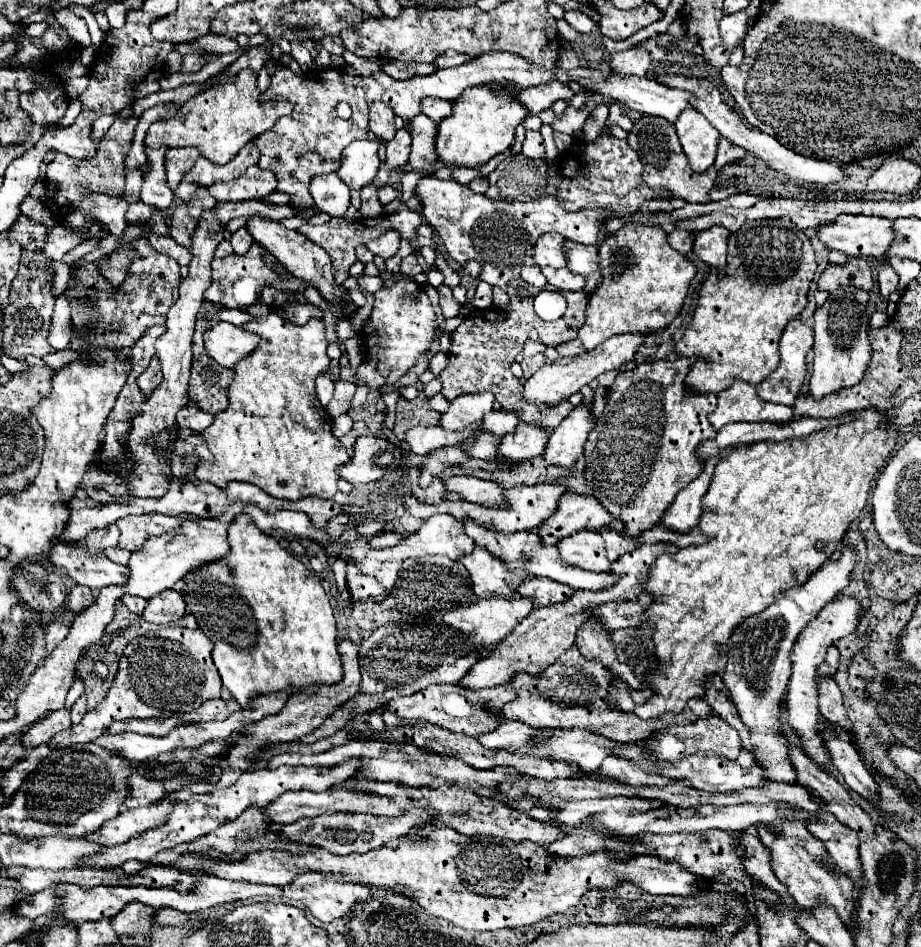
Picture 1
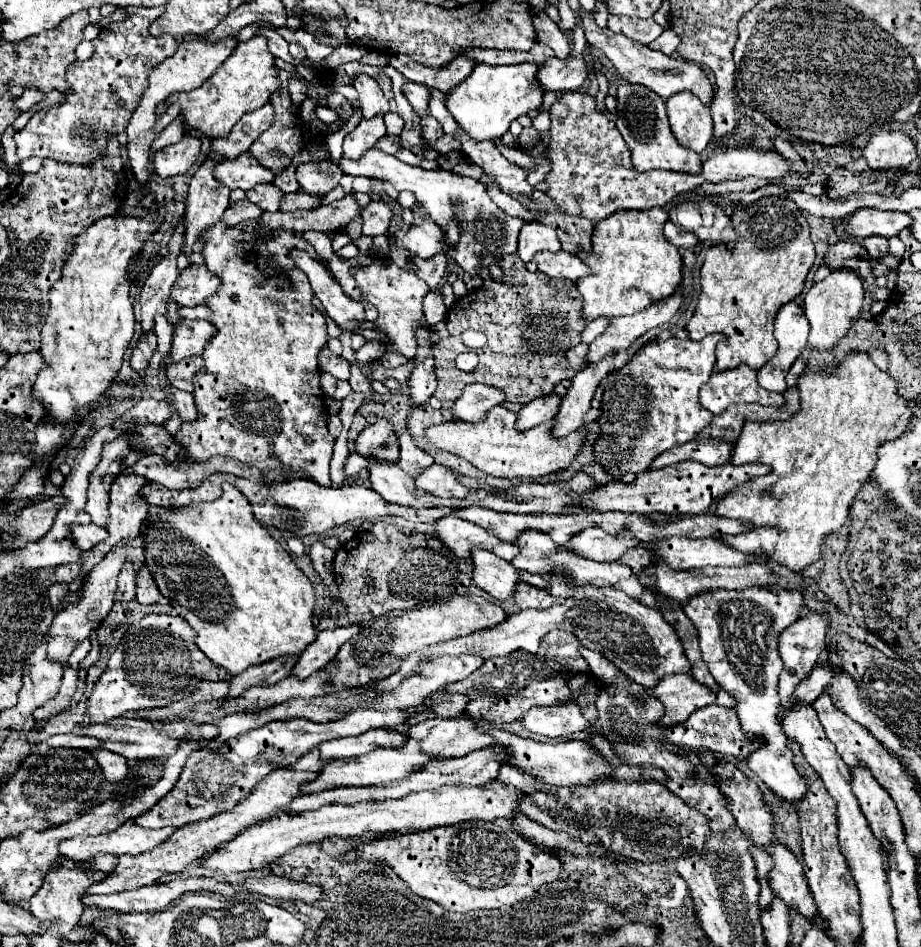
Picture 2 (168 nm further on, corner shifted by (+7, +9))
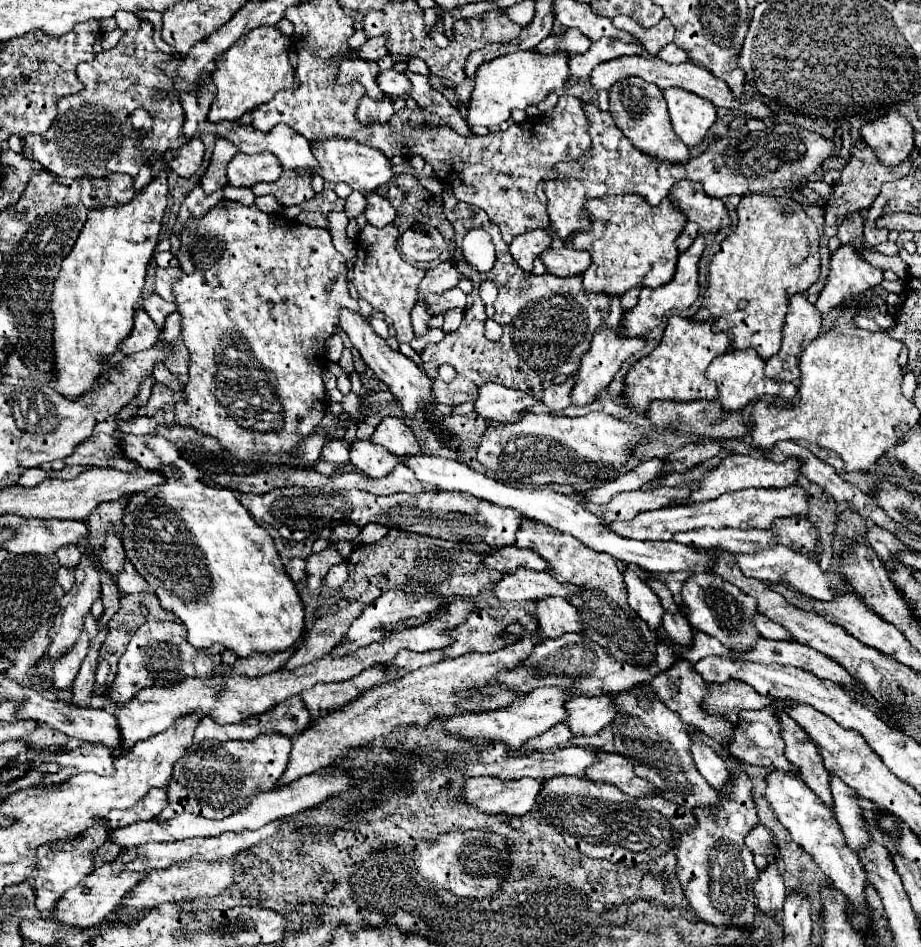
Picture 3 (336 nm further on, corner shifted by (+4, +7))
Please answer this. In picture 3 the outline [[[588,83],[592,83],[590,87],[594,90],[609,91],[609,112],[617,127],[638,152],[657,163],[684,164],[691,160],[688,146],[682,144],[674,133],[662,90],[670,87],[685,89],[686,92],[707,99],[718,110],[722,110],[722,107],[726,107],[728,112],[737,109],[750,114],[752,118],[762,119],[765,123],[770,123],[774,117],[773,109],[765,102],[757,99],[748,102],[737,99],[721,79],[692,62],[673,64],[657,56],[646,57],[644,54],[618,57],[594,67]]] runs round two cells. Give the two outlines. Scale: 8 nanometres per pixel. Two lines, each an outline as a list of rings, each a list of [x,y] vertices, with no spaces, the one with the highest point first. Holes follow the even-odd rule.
[[[644,54],[618,57],[600,63],[600,65],[594,67],[588,83],[592,83],[590,87],[594,90],[610,90],[610,87],[612,87],[614,83],[629,77],[638,77],[647,83],[653,83],[653,85],[657,85],[660,90],[665,90],[670,87],[685,89],[686,92],[694,93],[698,95],[698,97],[707,99],[707,101],[713,103],[718,110],[722,110],[722,107],[726,107],[726,111],[728,112],[731,109],[737,109],[740,112],[750,114],[752,118],[762,119],[765,123],[770,123],[771,119],[774,117],[773,109],[767,106],[765,102],[761,102],[757,99],[749,100],[748,102],[743,101],[743,99],[737,99],[732,91],[730,91],[730,88],[728,88],[721,79],[714,77],[710,71],[692,62],[673,64],[657,56],[646,57]]]
[[[638,77],[614,83],[609,91],[609,112],[617,127],[632,142],[634,148],[657,163],[684,164],[691,160],[688,146],[676,137],[662,90]]]

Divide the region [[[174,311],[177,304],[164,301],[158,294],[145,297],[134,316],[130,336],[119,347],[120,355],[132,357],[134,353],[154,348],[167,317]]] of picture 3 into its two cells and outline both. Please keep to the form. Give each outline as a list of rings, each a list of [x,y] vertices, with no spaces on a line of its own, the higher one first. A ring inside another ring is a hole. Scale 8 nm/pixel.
[[[152,294],[142,300],[141,307],[154,321],[158,330],[164,328],[165,321],[171,313],[177,311],[177,304],[164,301],[158,294]]]
[[[138,307],[134,316],[134,328],[130,332],[130,336],[119,347],[119,353],[122,356],[132,357],[134,353],[152,349],[159,343],[161,330],[158,330],[154,321],[143,308]]]

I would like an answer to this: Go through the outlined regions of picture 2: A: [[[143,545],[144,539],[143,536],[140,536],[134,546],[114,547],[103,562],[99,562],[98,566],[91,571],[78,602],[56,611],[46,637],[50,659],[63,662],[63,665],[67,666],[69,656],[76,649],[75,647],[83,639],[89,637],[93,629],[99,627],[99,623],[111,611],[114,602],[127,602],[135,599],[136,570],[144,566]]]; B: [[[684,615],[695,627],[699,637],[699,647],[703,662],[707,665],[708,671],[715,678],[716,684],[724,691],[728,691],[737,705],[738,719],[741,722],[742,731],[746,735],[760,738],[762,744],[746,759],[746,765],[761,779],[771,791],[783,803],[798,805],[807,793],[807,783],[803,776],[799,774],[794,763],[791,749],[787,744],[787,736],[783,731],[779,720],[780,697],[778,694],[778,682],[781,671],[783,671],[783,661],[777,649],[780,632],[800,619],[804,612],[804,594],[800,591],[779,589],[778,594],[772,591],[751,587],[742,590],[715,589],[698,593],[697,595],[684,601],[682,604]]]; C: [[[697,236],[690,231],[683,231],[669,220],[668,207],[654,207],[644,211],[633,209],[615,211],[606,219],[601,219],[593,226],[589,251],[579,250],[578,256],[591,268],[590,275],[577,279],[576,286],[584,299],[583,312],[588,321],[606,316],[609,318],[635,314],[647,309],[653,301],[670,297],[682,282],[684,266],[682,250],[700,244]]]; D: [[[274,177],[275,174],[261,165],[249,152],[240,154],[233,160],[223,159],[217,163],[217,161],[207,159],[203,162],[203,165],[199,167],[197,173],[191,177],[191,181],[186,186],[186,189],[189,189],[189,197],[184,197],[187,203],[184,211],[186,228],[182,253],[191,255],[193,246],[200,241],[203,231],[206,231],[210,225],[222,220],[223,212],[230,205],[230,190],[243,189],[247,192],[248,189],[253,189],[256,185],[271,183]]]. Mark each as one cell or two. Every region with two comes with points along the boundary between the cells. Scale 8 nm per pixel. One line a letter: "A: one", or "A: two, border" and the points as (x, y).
A: two, border (136, 569), (128, 562), (120, 570), (116, 578), (116, 589), (113, 595), (114, 601)
B: one
C: two, border (668, 219), (664, 223), (663, 234), (681, 250)
D: two, border (217, 163), (214, 166), (213, 175), (230, 189)

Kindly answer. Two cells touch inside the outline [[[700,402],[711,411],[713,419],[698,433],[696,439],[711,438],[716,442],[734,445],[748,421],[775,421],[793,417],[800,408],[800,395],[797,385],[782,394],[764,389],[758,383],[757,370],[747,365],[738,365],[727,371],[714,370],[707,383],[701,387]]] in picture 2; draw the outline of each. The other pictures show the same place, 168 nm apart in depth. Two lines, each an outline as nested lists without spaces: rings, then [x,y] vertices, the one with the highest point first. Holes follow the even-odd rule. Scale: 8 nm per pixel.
[[[738,365],[727,371],[714,370],[700,390],[700,402],[713,416],[723,413],[730,405],[759,403],[763,406],[781,407],[783,394],[769,391],[759,385],[757,370]]]
[[[793,386],[782,394],[785,404],[781,407],[763,406],[759,403],[730,405],[723,413],[713,416],[711,423],[698,433],[696,439],[711,438],[716,442],[734,445],[748,421],[775,421],[793,417],[800,408],[798,386]]]

